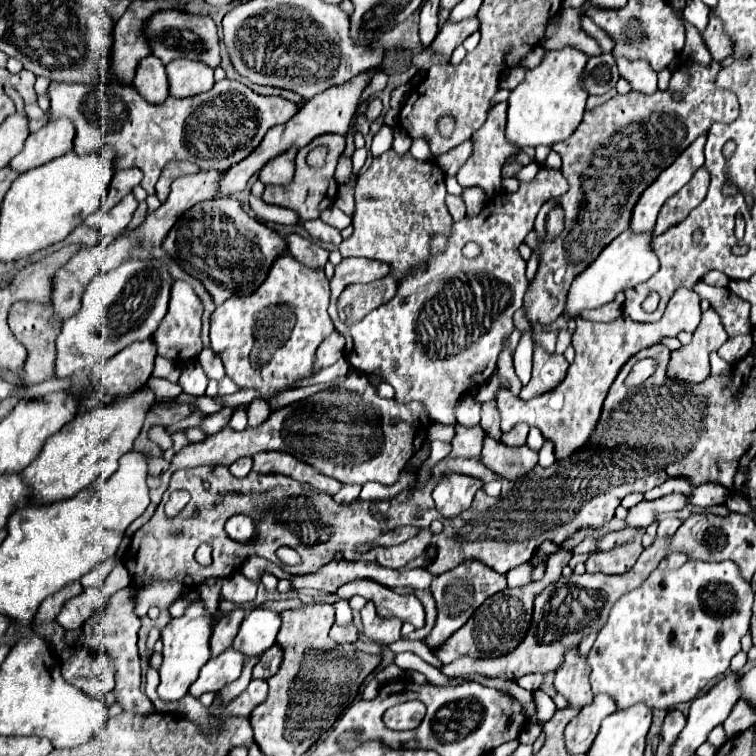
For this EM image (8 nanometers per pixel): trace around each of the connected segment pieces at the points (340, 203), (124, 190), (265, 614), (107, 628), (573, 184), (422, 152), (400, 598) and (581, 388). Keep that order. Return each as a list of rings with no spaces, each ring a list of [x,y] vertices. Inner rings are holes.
[[[352,175],[352,181],[346,183],[346,185],[340,185],[338,189],[338,199],[336,199],[336,207],[340,211],[344,211],[346,215],[354,215],[354,175]]]
[[[138,169],[116,171],[112,179],[112,189],[116,189],[120,195],[128,195],[136,185],[140,185],[140,181],[142,181],[142,173]]]
[[[254,609],[242,621],[242,627],[232,643],[232,647],[248,657],[262,655],[276,643],[280,631],[280,613],[270,609]]]
[[[122,589],[116,595],[110,597],[110,605],[106,611],[98,613],[94,619],[90,619],[80,637],[80,645],[92,649],[92,651],[102,651],[110,653],[114,663],[116,663],[116,687],[114,693],[118,697],[118,703],[124,707],[124,711],[130,711],[134,715],[150,715],[154,713],[154,707],[146,695],[140,693],[140,655],[138,655],[138,629],[140,629],[140,619],[134,615],[134,601],[132,601],[132,589]]]
[[[684,61],[684,65],[680,65],[672,75],[672,81],[676,81],[676,91],[682,91],[686,95],[684,101],[674,101],[670,91],[656,91],[652,95],[630,91],[626,95],[616,95],[608,103],[586,111],[578,129],[566,141],[552,145],[552,149],[562,157],[560,171],[568,179],[570,189],[558,199],[558,205],[564,209],[564,231],[554,241],[542,239],[542,261],[530,289],[524,295],[524,305],[528,307],[526,315],[530,323],[554,323],[564,313],[566,295],[574,277],[580,275],[616,235],[630,227],[632,209],[644,189],[652,185],[654,179],[666,167],[670,167],[700,133],[706,133],[712,123],[732,123],[738,117],[736,95],[732,91],[716,87],[716,73],[720,69],[722,63],[718,61],[712,61],[708,67],[696,61]]]
[[[414,139],[414,143],[412,143],[409,152],[412,153],[414,159],[421,161],[432,159],[430,147],[428,147],[428,141],[426,139]]]
[[[358,579],[340,587],[338,595],[340,597],[362,595],[366,601],[372,601],[376,605],[376,611],[380,617],[396,617],[400,621],[412,623],[418,629],[424,627],[424,607],[414,593],[400,595],[380,583]]]
[[[680,287],[668,301],[662,319],[656,323],[636,323],[624,315],[610,323],[576,319],[576,331],[572,335],[572,347],[576,351],[576,357],[568,367],[566,379],[552,391],[532,397],[530,401],[522,401],[516,395],[512,395],[508,389],[502,389],[496,397],[498,411],[502,417],[502,431],[510,431],[520,421],[534,425],[542,431],[544,439],[552,439],[556,449],[556,459],[566,459],[578,447],[582,447],[590,437],[590,433],[594,431],[606,393],[614,383],[622,365],[628,361],[628,357],[636,355],[640,349],[660,343],[664,337],[676,337],[680,331],[692,333],[700,323],[700,315],[702,315],[700,297],[692,289]],[[560,405],[568,405],[568,409],[562,409],[562,417],[560,417]]]

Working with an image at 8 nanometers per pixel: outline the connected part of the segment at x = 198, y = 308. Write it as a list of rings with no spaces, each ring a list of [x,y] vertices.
[[[174,281],[168,313],[164,315],[164,321],[160,323],[160,327],[154,333],[154,339],[156,339],[156,345],[158,345],[158,355],[162,355],[170,361],[196,359],[202,351],[202,341],[200,341],[202,313],[204,313],[204,305],[200,303],[194,289],[184,281]]]

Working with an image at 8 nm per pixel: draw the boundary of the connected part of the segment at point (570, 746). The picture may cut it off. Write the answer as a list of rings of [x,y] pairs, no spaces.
[[[596,695],[590,705],[586,705],[568,725],[566,725],[566,749],[572,755],[586,753],[596,739],[600,723],[604,717],[616,711],[616,703],[610,695]]]

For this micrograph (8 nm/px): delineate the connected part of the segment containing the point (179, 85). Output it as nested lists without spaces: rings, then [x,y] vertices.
[[[176,59],[166,65],[166,71],[172,97],[194,97],[214,85],[214,69],[208,69],[208,65],[200,61]]]

